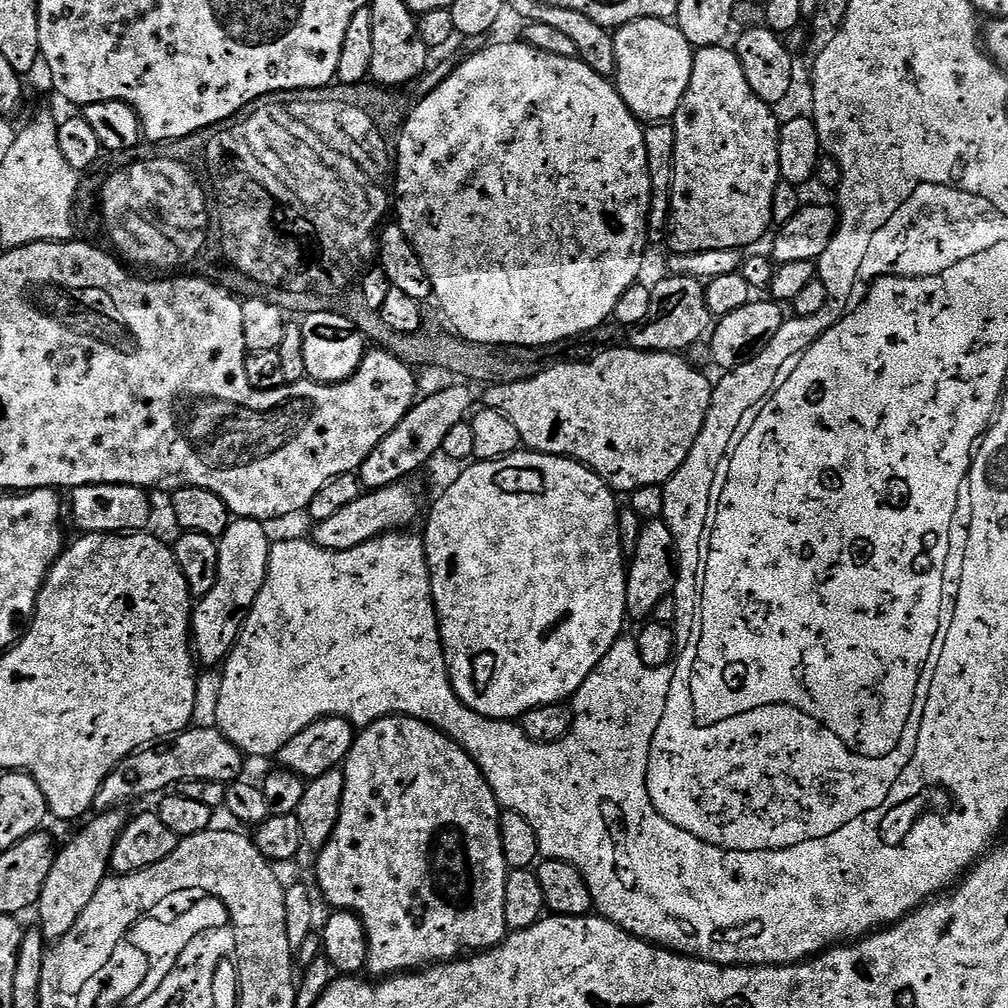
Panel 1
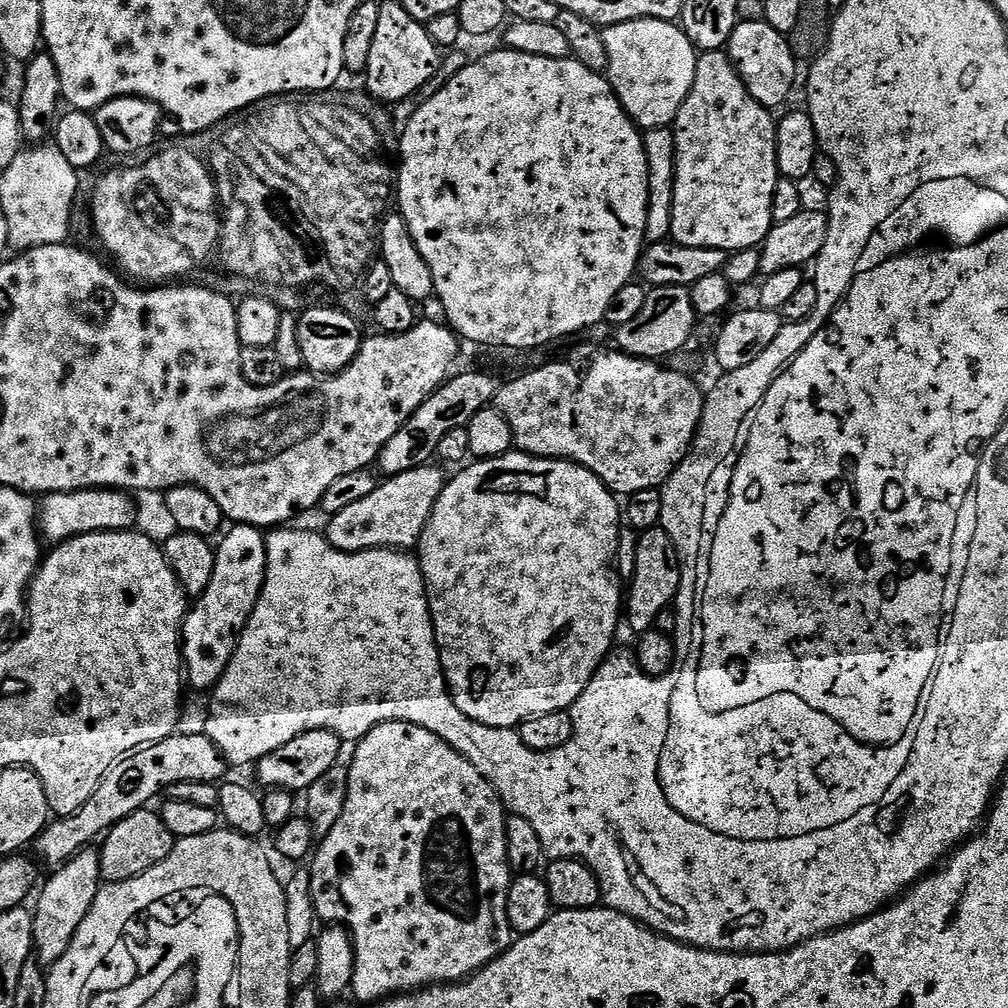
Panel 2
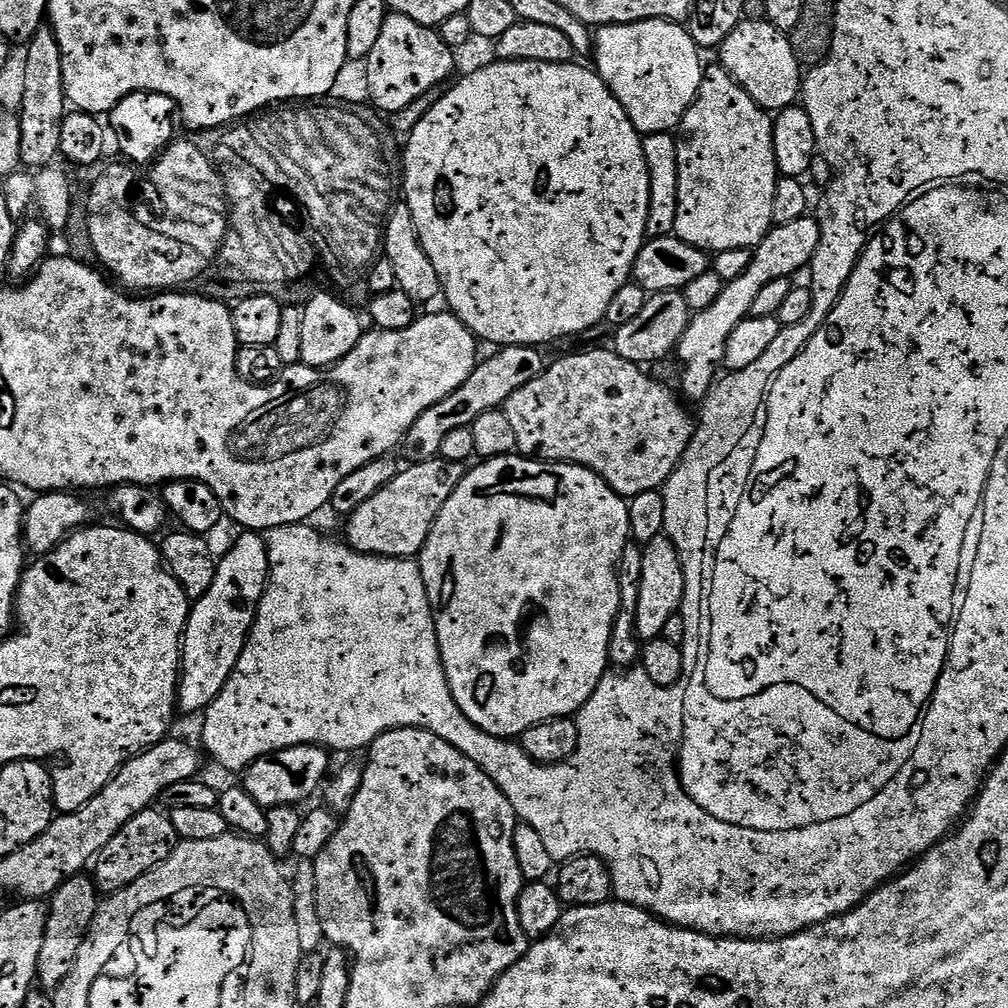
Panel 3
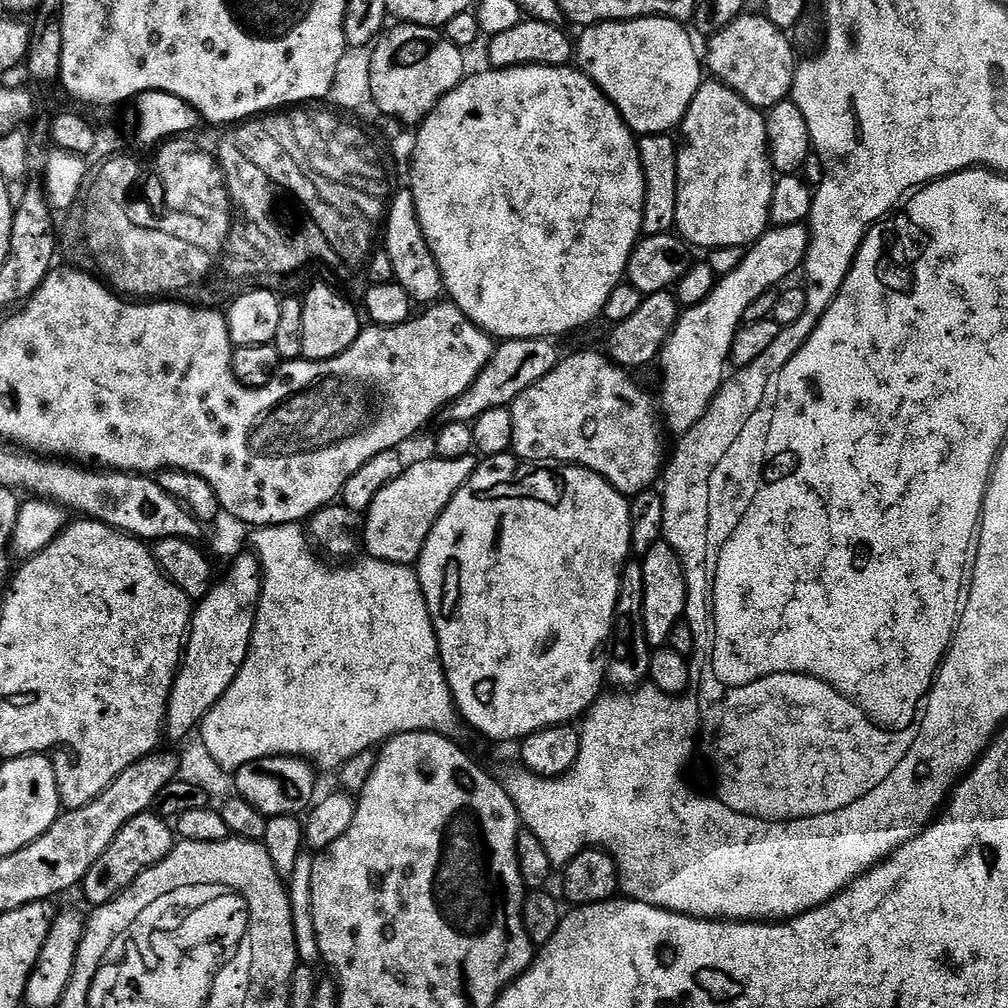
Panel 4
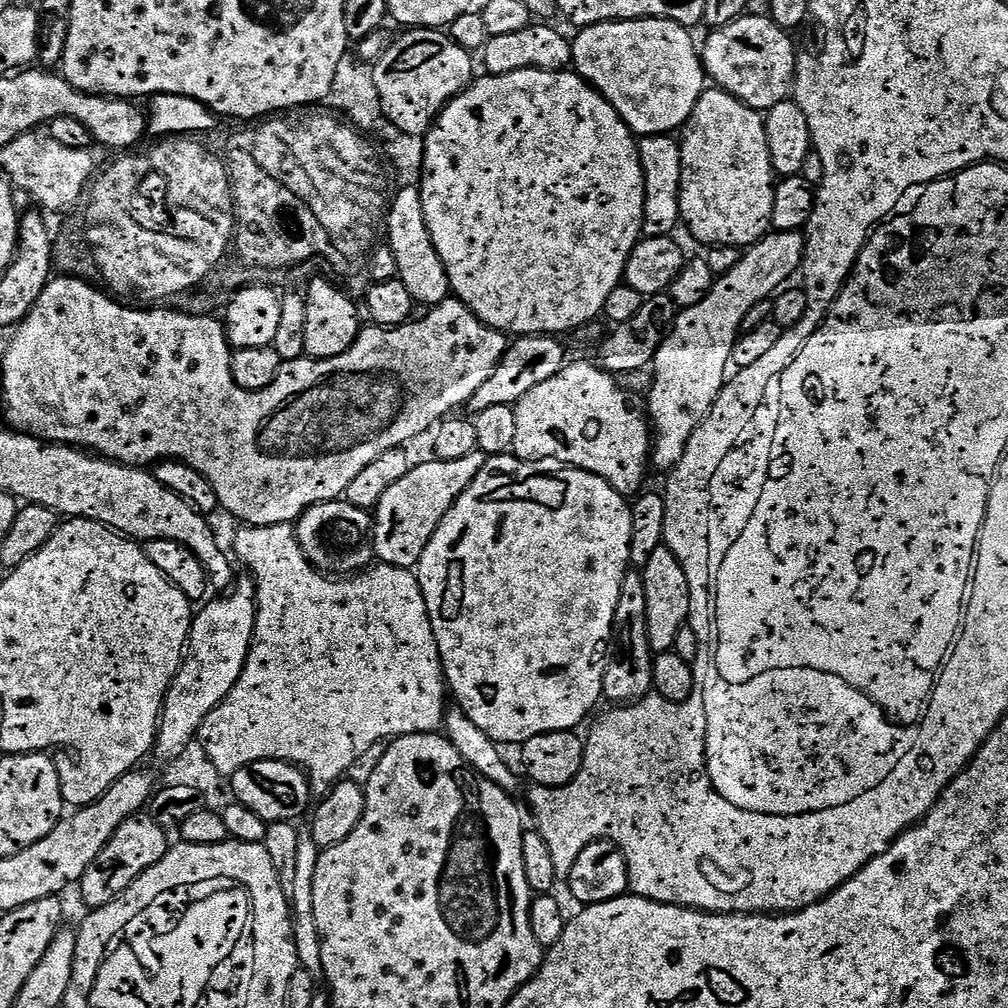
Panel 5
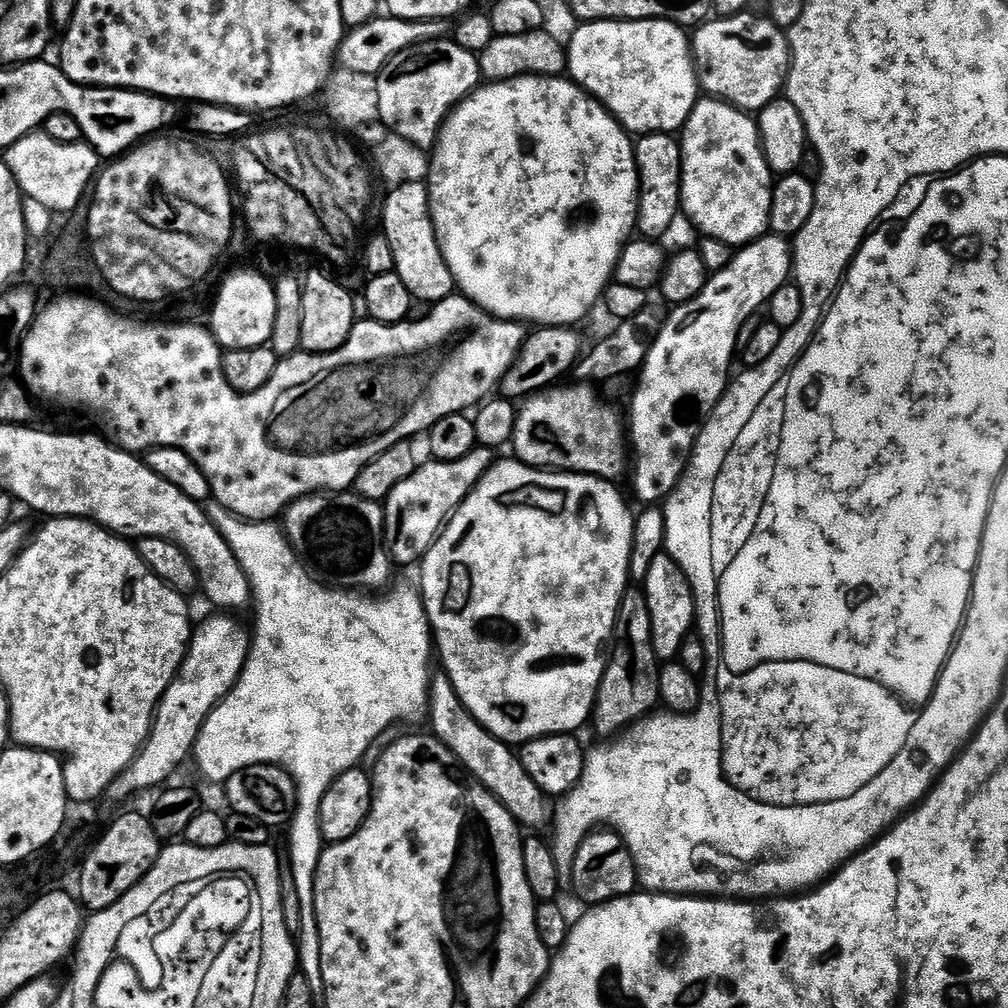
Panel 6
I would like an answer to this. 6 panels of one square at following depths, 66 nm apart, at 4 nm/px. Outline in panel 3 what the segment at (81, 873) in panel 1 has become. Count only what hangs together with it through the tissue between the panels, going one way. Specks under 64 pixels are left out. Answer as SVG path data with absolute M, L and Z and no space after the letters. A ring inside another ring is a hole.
M88 874L72 876L59 890L52 893L47 906L48 917L42 938L42 951L38 953L36 980L41 989L55 990L70 974L78 958L78 950L82 950L82 942L96 917L98 907L96 883Z

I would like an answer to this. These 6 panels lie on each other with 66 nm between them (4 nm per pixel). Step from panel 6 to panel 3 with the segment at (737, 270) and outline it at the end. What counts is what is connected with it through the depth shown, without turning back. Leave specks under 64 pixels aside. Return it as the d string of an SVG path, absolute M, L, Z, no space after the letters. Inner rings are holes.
M809 214L798 218L798 222L786 222L773 227L762 243L755 248L750 266L738 278L727 281L718 294L718 302L704 312L697 312L689 319L688 328L682 334L678 357L684 363L684 373L680 376L680 388L685 401L703 401L704 397L712 390L717 379L717 368L723 365L726 338L734 334L734 326L742 322L744 317L751 313L754 298L770 282L778 278L795 277L795 272L800 272L811 265L814 254L818 250L820 241L820 222L815 215Z

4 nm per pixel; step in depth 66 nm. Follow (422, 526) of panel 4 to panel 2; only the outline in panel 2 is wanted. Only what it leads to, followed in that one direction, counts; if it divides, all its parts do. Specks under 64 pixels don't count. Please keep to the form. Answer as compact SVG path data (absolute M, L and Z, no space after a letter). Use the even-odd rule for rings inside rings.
M432 467L415 468L406 470L406 474L387 477L377 483L374 494L330 517L326 529L328 545L343 552L365 552L375 548L415 549L446 483L446 476Z

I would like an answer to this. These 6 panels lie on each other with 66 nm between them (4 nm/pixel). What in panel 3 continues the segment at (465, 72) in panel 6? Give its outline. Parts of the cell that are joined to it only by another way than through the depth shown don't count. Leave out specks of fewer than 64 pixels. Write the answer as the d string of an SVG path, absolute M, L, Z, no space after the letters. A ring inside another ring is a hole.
M392 12L386 18L382 34L367 58L371 103L376 103L384 114L410 106L422 94L448 80L447 76L456 68L456 56L453 48L442 42L436 28L428 28L414 22L414 18Z

